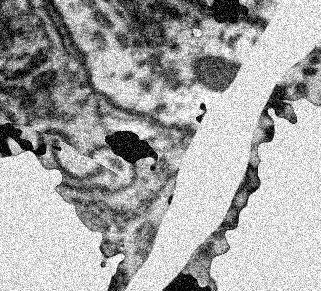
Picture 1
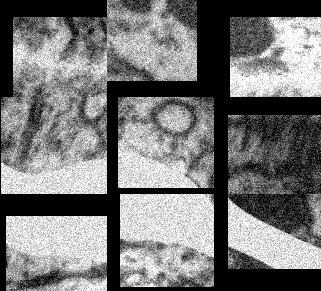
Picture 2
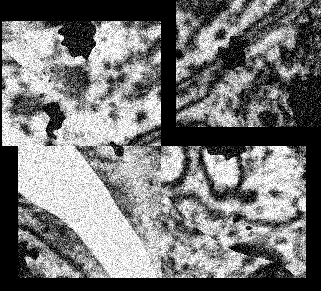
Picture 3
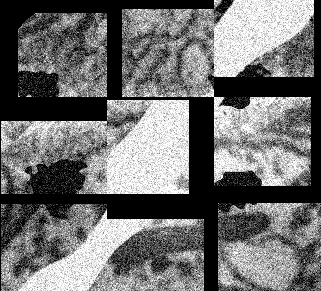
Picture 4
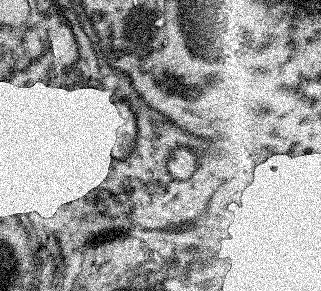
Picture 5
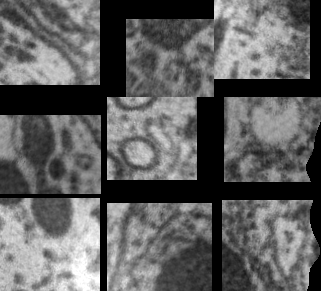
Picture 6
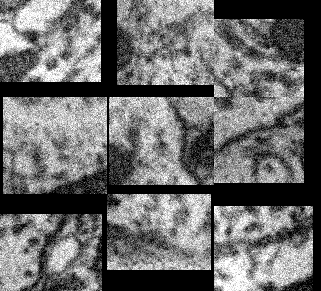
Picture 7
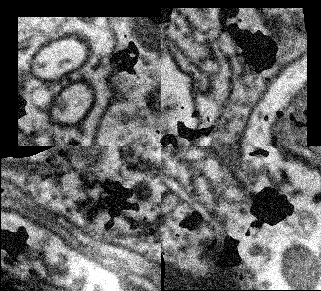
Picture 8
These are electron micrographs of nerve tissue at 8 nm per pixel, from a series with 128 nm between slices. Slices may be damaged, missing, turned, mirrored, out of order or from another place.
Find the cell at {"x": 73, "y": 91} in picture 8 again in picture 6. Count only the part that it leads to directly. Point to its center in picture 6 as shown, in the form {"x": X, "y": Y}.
{"x": 141, "y": 153}

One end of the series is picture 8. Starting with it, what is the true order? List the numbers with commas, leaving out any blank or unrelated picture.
8, 3, 1, 7, 4, 6, 2, 5

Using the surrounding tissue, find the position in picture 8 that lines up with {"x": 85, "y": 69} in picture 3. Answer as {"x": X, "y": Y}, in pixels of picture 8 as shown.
{"x": 273, "y": 239}

